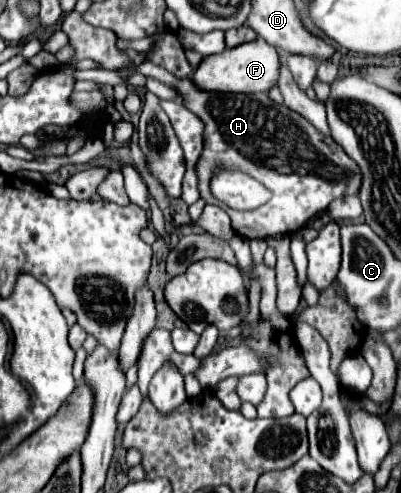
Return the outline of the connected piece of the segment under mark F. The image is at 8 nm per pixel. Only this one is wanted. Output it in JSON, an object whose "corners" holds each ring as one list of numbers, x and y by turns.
{"corners":[[262,37,250,43,242,43,234,49,224,49,224,53,208,55,200,61,200,65,194,69,190,79,198,89,210,89,218,93,258,93,268,91,276,85,280,71,280,57,278,49,268,45]]}

